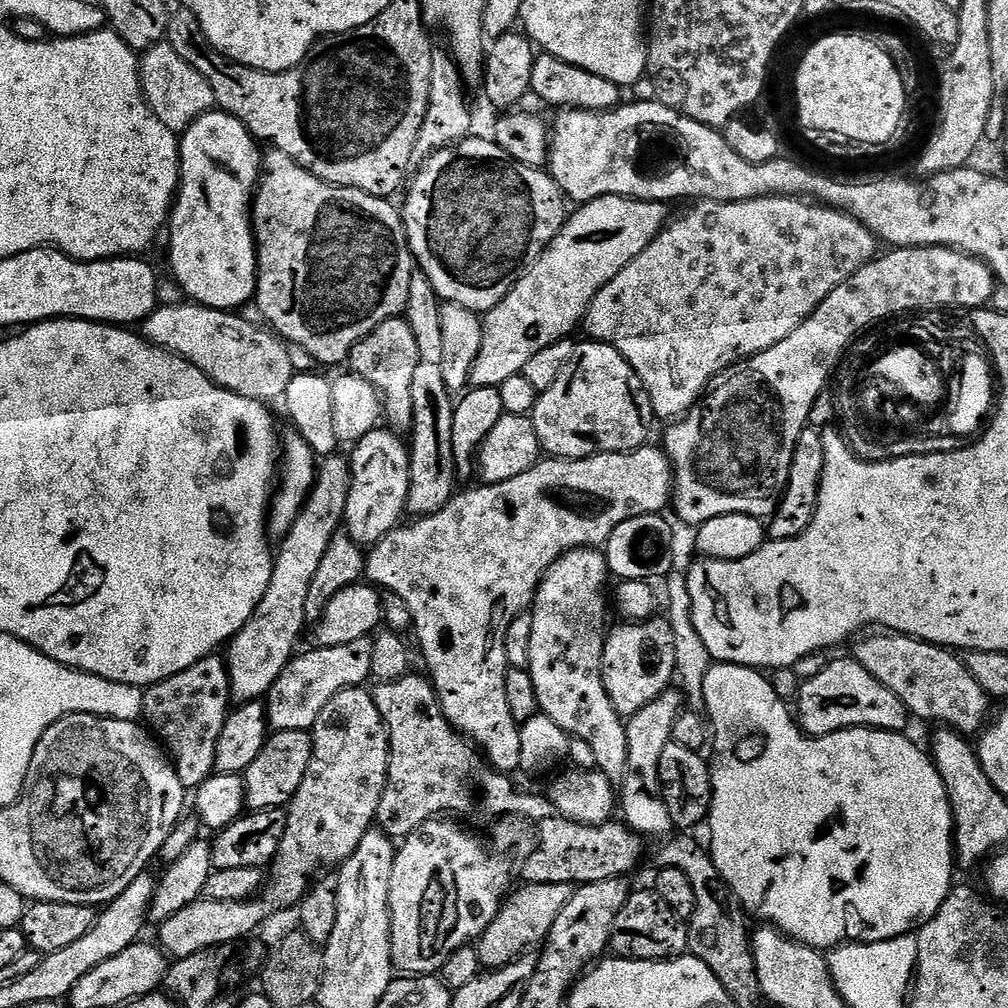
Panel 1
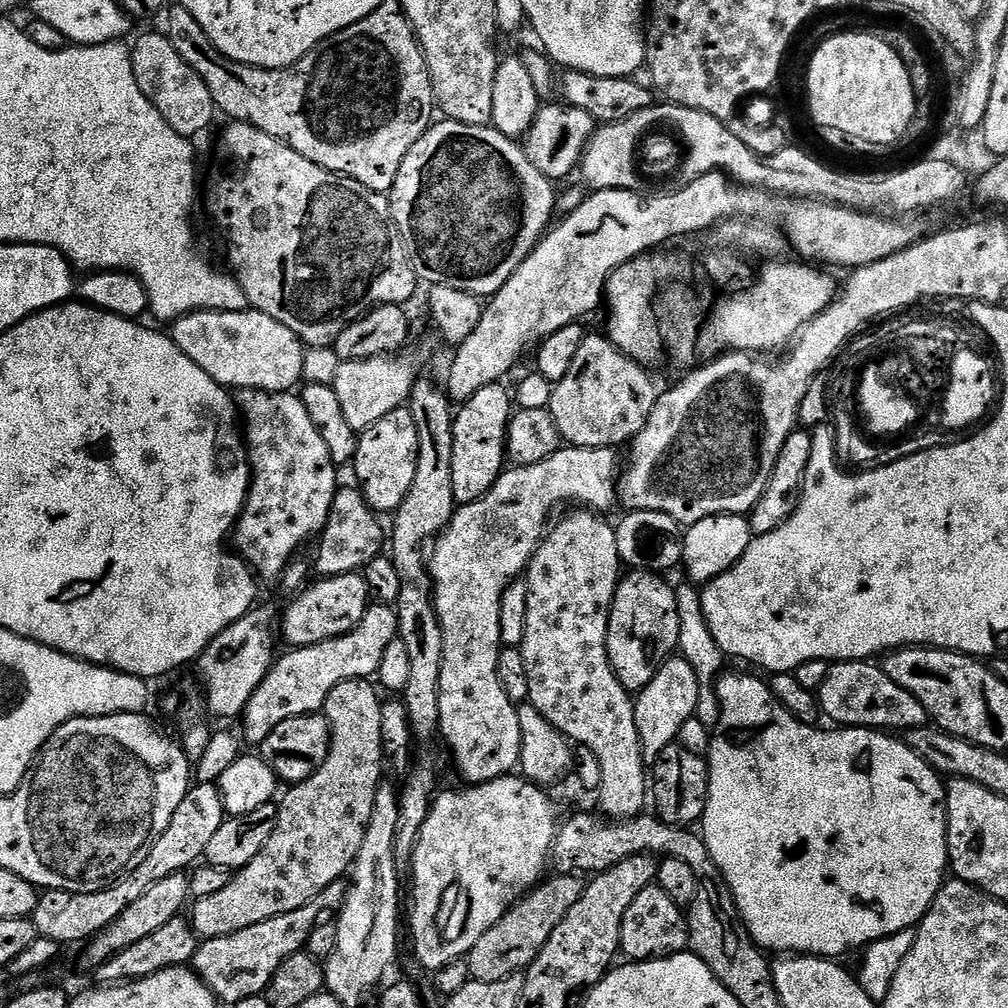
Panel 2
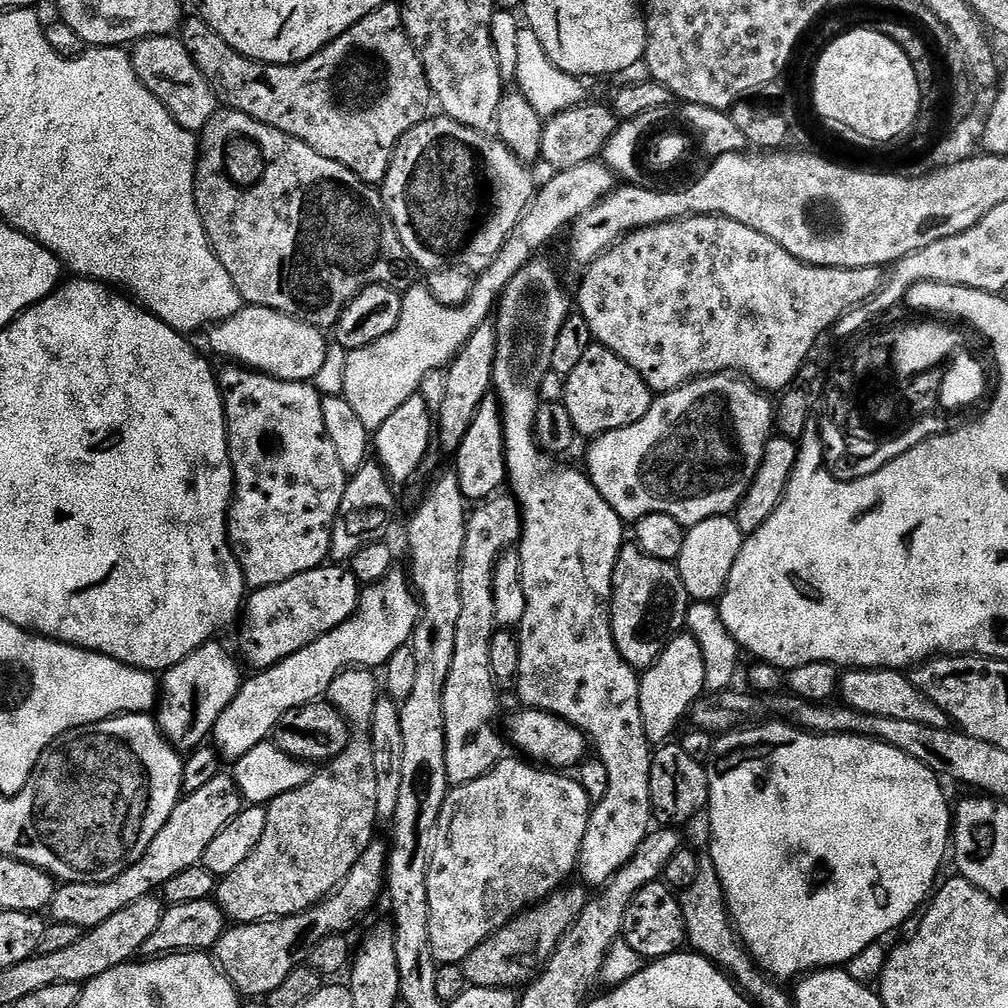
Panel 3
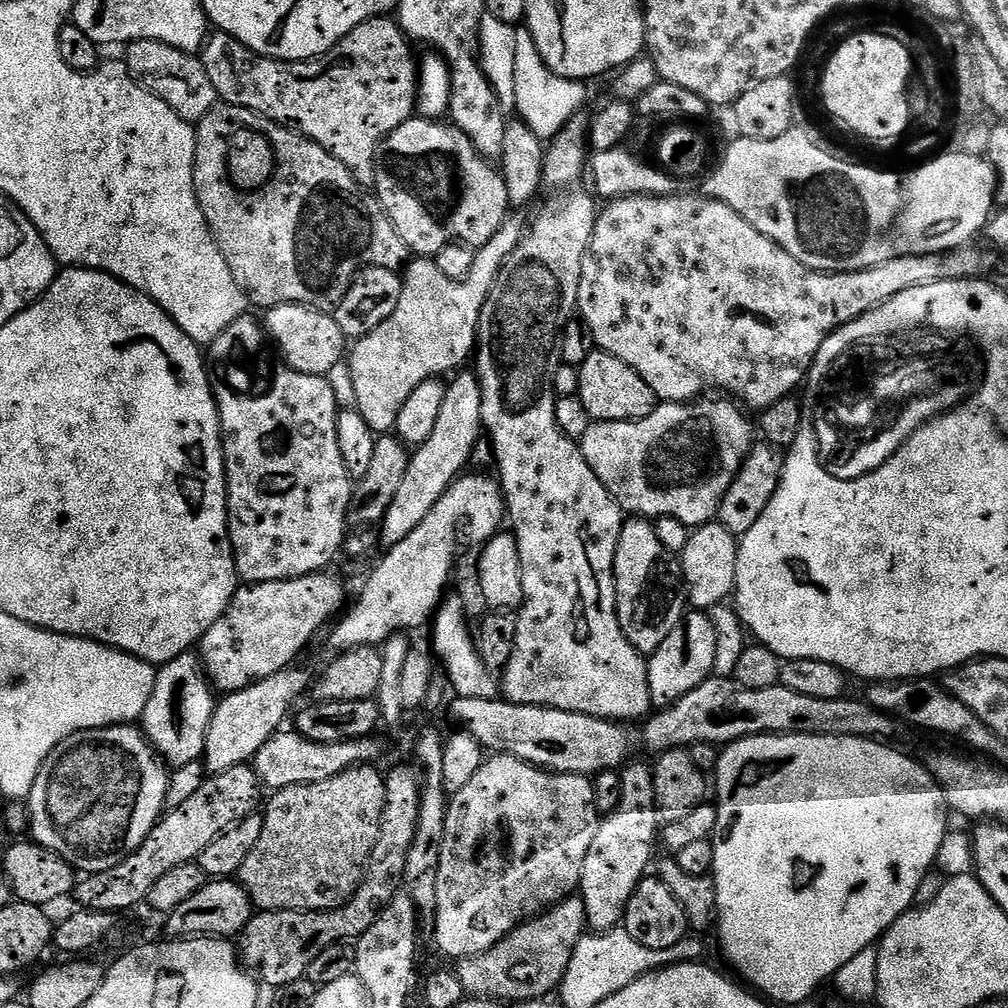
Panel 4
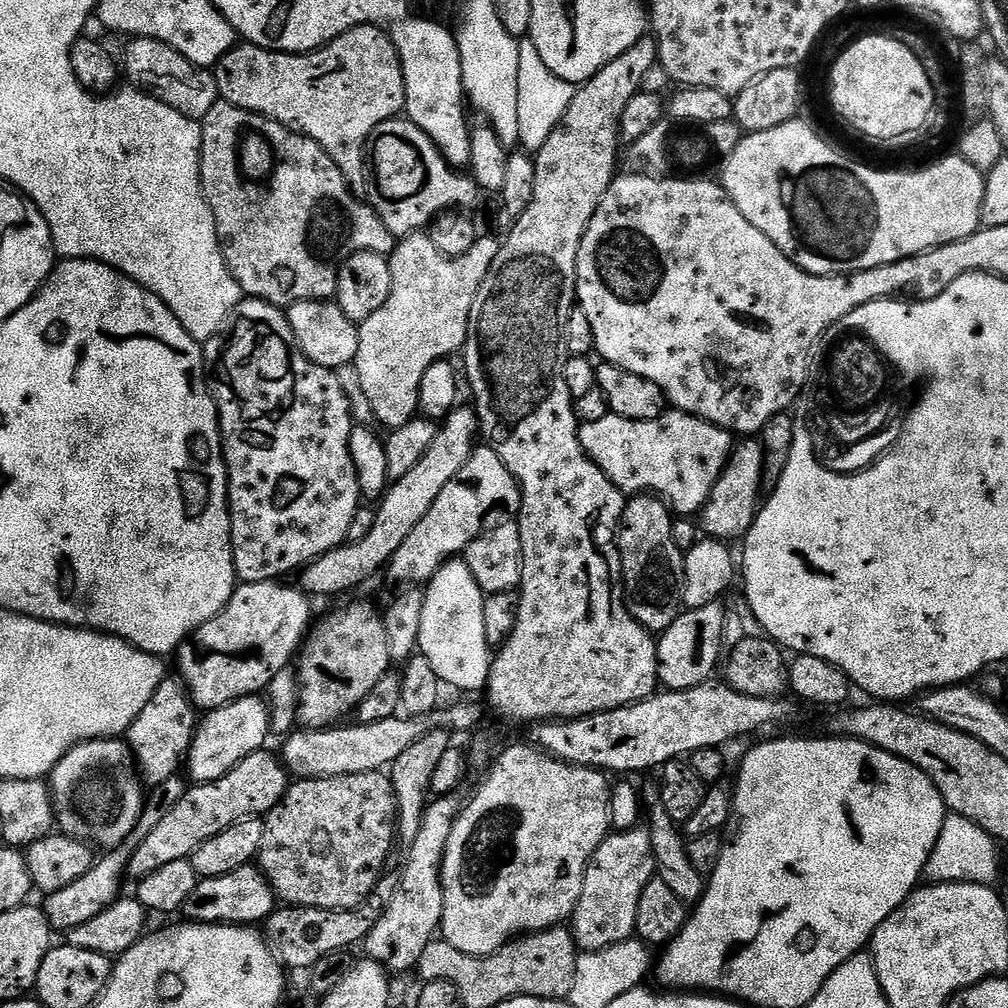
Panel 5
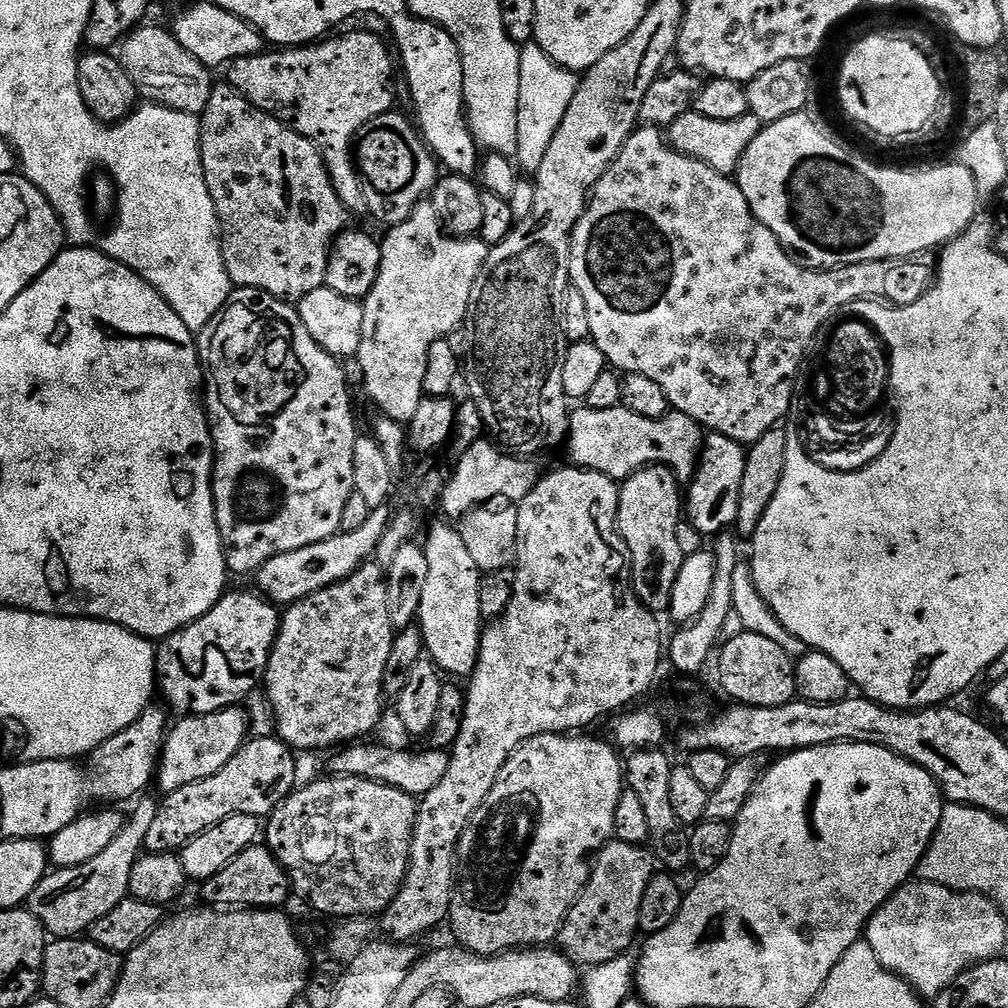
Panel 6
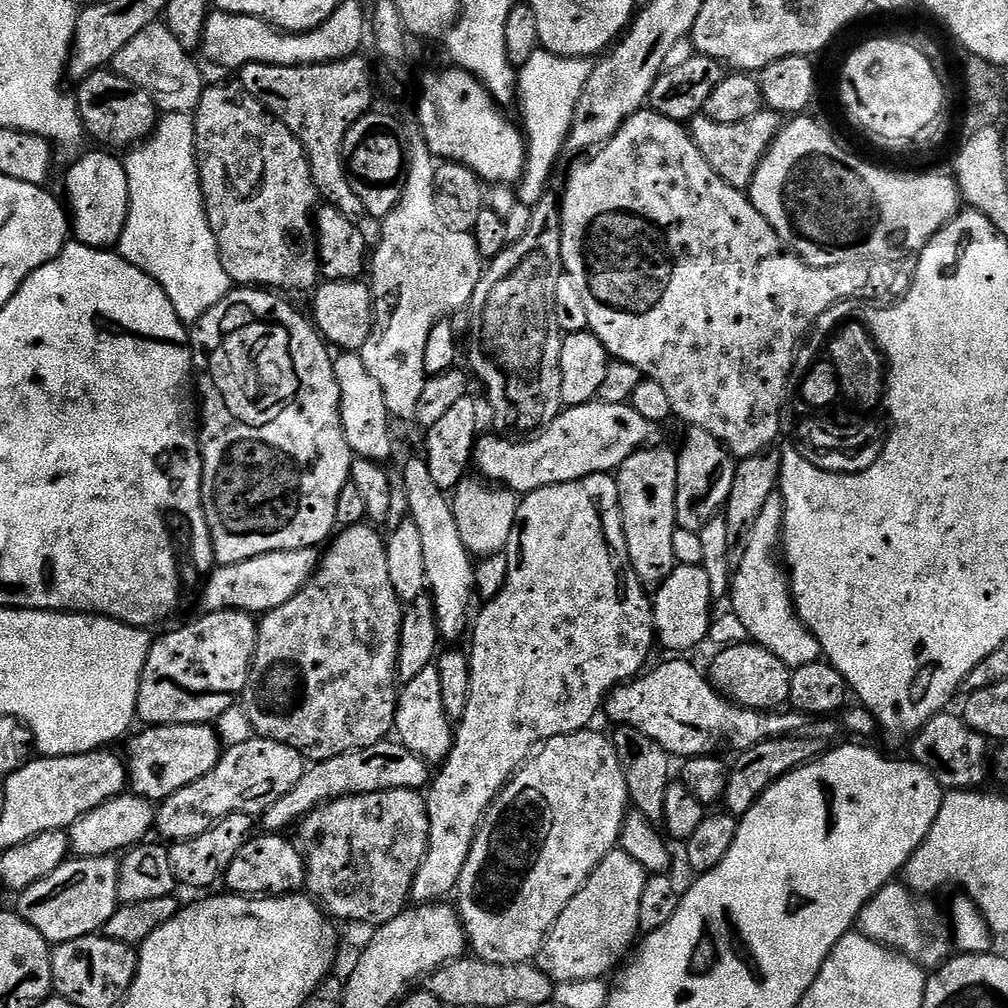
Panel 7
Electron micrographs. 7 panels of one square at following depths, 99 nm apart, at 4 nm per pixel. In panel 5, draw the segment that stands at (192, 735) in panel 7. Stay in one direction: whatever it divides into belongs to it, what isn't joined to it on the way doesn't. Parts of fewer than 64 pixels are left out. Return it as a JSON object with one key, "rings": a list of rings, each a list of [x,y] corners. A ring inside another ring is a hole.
{"rings":[[[263,695],[244,696],[241,700],[230,702],[221,708],[213,708],[208,716],[196,725],[196,733],[188,751],[186,772],[195,783],[205,784],[222,778],[242,758],[261,751],[270,739],[272,714],[269,702]]]}

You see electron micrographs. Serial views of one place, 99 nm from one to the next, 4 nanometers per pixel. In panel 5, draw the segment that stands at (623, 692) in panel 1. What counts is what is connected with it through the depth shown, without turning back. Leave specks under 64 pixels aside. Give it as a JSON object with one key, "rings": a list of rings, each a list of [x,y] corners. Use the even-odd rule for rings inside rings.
{"rings":[[[636,494],[625,503],[618,529],[622,591],[630,598],[628,613],[653,634],[665,632],[682,611],[684,552],[673,540],[672,520],[665,501],[652,494]]]}

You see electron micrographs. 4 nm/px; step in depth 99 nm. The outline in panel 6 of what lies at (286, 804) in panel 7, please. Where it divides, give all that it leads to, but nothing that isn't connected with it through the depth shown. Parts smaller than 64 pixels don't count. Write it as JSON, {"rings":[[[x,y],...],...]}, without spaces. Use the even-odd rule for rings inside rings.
{"rings":[[[356,742],[344,746],[332,760],[331,771],[338,776],[353,776],[363,780],[373,780],[379,784],[389,784],[414,798],[423,798],[442,782],[447,768],[450,766],[450,755],[443,748],[431,747],[428,752],[403,752],[400,748],[383,748],[372,742]]]}

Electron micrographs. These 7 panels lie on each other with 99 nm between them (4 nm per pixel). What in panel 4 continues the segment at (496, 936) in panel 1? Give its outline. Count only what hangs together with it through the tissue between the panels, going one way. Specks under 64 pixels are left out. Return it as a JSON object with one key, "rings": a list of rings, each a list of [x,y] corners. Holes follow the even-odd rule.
{"rings":[[[579,895],[553,904],[540,915],[519,924],[490,950],[461,959],[460,981],[469,997],[482,1000],[542,1000],[561,987],[578,942],[586,934],[586,906]]]}

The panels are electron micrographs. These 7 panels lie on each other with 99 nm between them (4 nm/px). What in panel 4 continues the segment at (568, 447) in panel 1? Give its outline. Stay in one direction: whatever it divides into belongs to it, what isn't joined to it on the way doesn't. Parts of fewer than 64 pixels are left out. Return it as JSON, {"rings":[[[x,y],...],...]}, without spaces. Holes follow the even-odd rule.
{"rings":[[[593,350],[590,358],[579,365],[580,389],[578,395],[581,403],[586,406],[589,417],[593,421],[601,420],[641,420],[653,412],[658,397],[650,386],[626,362],[614,358],[608,352]]]}

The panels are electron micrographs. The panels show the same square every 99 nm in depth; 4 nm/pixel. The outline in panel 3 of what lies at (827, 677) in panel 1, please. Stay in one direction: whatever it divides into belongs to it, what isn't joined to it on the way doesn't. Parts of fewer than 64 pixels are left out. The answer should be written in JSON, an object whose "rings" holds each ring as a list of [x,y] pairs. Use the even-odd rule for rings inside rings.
{"rings":[[[854,668],[845,671],[840,677],[838,696],[847,708],[853,708],[862,714],[874,714],[878,718],[899,718],[906,722],[922,722],[922,726],[934,726],[935,728],[947,728],[950,724],[948,716],[941,708],[926,694],[922,694],[922,690],[918,690],[918,686],[914,686],[911,679],[900,670],[890,668]]]}

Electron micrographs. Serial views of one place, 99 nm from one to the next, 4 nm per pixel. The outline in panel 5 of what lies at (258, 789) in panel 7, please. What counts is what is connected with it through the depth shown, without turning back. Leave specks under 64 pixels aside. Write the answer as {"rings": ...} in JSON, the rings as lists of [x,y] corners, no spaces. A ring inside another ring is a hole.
{"rings":[[[261,750],[242,758],[222,778],[211,780],[205,784],[193,783],[187,794],[146,834],[146,838],[137,848],[132,849],[132,857],[128,863],[127,875],[133,876],[133,881],[139,882],[144,877],[154,874],[166,862],[178,862],[187,860],[202,846],[214,838],[214,834],[222,834],[230,826],[234,826],[240,820],[263,818],[268,811],[278,802],[284,799],[288,792],[290,773],[284,767],[283,759],[269,750]]]}

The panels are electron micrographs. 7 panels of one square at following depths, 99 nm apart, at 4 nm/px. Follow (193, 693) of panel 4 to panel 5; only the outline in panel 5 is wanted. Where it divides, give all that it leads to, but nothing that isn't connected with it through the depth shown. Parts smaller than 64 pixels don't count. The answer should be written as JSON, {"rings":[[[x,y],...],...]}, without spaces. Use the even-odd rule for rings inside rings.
{"rings":[[[165,678],[154,690],[154,698],[138,714],[138,718],[128,728],[126,739],[132,747],[133,755],[140,769],[141,777],[149,785],[166,782],[166,778],[177,775],[188,759],[188,751],[196,733],[198,709],[192,702],[188,689],[179,678]]]}

